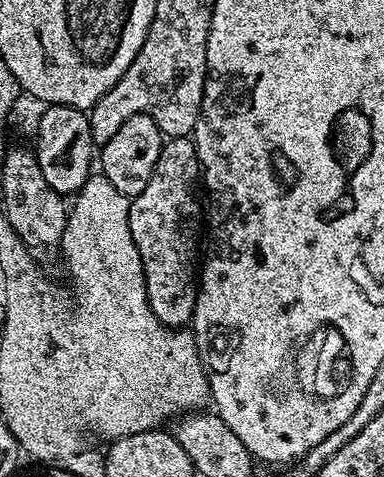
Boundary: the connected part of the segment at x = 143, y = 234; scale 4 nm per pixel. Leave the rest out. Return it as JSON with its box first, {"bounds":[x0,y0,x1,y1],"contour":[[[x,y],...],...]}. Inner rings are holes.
{"bounds":[130,137,204,327],"contour":[[[172,137],[163,144],[160,151],[160,159],[156,161],[156,167],[152,171],[152,179],[148,179],[148,187],[140,191],[140,195],[133,197],[130,203],[130,230],[132,239],[136,243],[136,251],[140,251],[140,263],[144,267],[144,283],[148,291],[148,301],[152,311],[160,323],[171,327],[186,327],[191,324],[198,298],[198,285],[196,284],[196,270],[200,265],[200,241],[198,245],[198,236],[204,233],[204,205],[198,202],[198,187],[200,191],[200,166],[198,164],[198,152],[190,137]]]}

